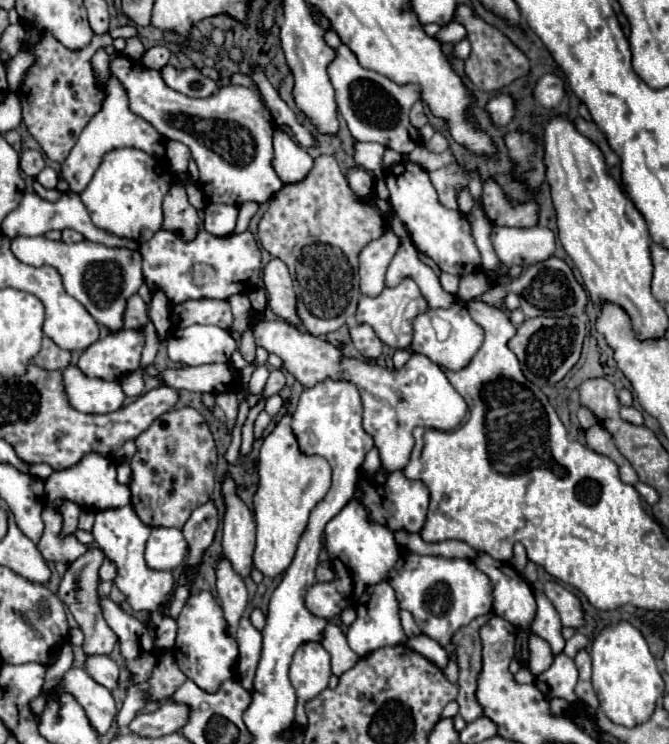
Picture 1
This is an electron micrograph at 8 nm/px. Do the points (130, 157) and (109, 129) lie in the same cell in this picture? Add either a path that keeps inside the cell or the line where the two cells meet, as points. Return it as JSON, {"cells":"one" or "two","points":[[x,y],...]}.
{"cells":"two","points":[[80,194],[93,179],[103,156],[107,152],[111,152],[111,150],[116,150],[117,148],[138,148],[161,161]]}

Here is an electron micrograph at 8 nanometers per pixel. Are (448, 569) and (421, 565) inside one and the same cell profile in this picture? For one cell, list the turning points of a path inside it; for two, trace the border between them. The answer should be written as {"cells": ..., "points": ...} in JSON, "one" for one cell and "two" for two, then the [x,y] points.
{"cells":"one","points":[[434,570]]}

